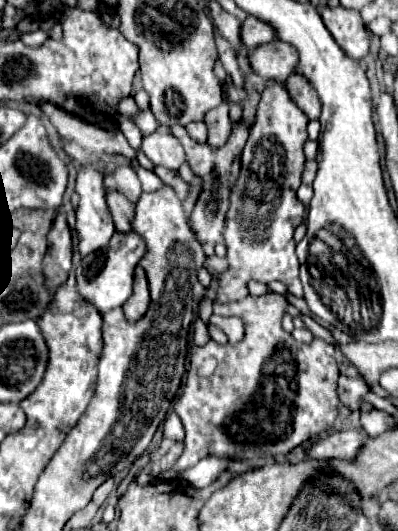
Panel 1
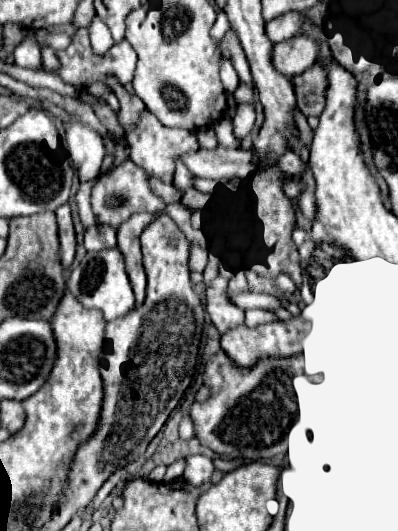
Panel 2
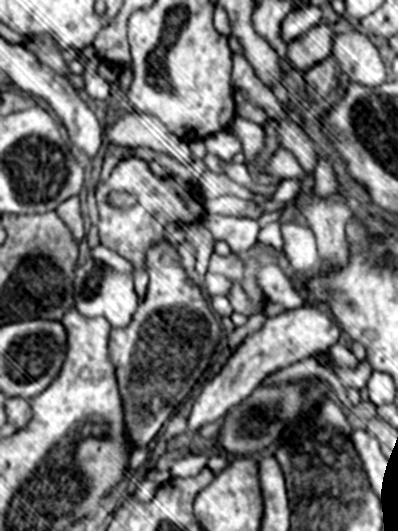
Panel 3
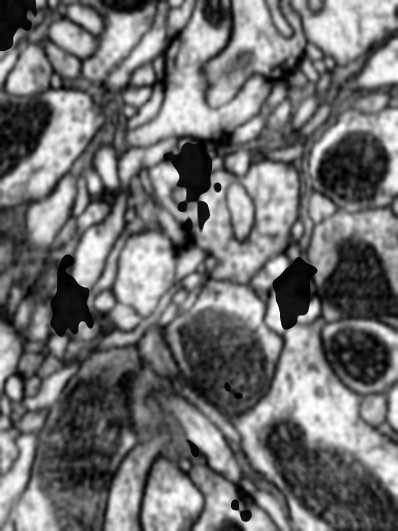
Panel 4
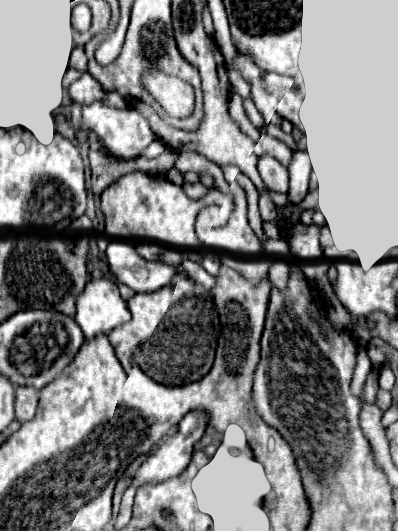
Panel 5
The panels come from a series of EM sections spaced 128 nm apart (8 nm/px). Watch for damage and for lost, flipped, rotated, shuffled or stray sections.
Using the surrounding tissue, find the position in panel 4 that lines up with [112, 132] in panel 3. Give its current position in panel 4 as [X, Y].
[285, 132]

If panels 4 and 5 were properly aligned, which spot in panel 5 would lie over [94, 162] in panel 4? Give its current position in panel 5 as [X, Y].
[308, 172]

